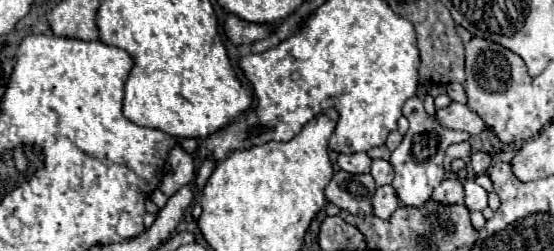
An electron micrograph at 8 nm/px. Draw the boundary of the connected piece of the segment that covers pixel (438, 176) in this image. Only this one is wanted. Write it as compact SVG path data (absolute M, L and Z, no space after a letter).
M417 96L409 98L403 106L403 116L409 120L409 130L403 136L403 142L393 150L391 154L391 166L395 170L393 178L393 188L403 206L423 206L429 198L433 188L439 186L439 182L445 178L443 172L443 156L449 144L455 142L465 142L469 140L471 134L459 132L459 130L445 130L441 128L435 118L421 118L421 100Z

